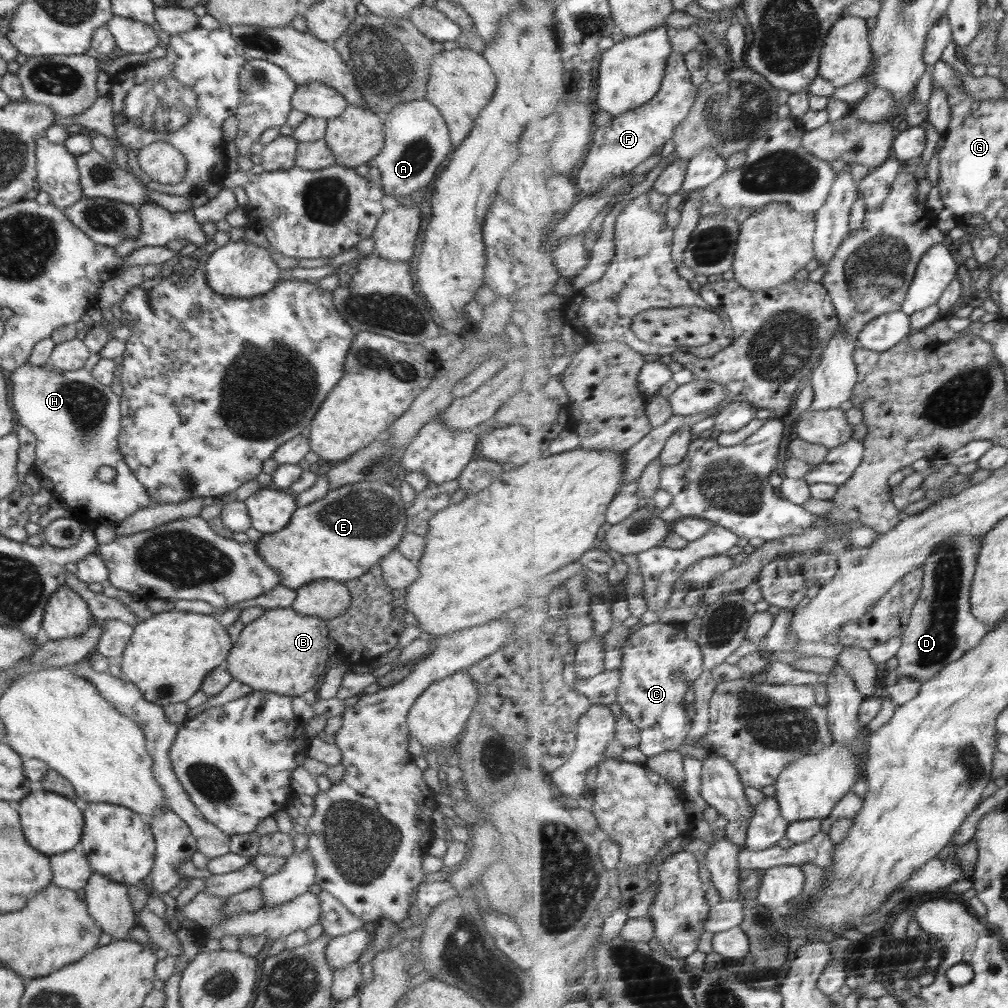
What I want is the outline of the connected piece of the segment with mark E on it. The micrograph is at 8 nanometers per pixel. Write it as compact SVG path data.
M363 481L348 484L342 488L337 488L336 490L329 490L324 498L321 498L316 502L311 502L306 506L297 507L297 509L292 513L288 524L284 526L282 530L278 530L276 533L263 534L263 537L260 538L258 543L255 543L256 551L271 569L274 569L277 573L280 573L281 584L287 586L290 590L298 590L300 586L307 585L312 581L318 581L320 579L332 579L333 581L345 583L353 578L362 576L362 574L366 574L369 569L379 564L381 558L384 558L384 556L386 556L389 552L396 549L396 546L400 543L400 540L405 533L406 509L407 508L404 505L404 501L402 501L400 492L388 483Z

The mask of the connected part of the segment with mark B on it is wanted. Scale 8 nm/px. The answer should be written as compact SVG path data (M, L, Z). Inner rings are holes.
M292 607L266 609L240 631L224 666L233 680L254 690L302 696L316 686L330 663L327 660L330 636L326 623L318 617L298 614Z

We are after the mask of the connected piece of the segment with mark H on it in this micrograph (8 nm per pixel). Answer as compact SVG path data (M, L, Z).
M26 361L22 366L19 366L16 370L8 372L8 380L10 380L10 390L12 390L12 408L16 412L18 418L18 426L25 427L30 430L36 438L35 447L35 462L31 471L37 477L48 478L53 484L52 492L56 492L57 496L62 499L70 508L73 518L76 518L79 522L87 524L88 526L98 527L100 524L114 525L125 518L128 518L132 513L142 510L144 507L150 506L152 500L149 500L148 493L136 478L134 474L126 466L126 462L122 460L121 453L118 447L118 436L122 428L120 413L120 398L114 394L112 389L101 382L98 382L96 378L91 375L91 371L86 369L63 371L53 367L53 364L48 362L42 366L34 366Z

